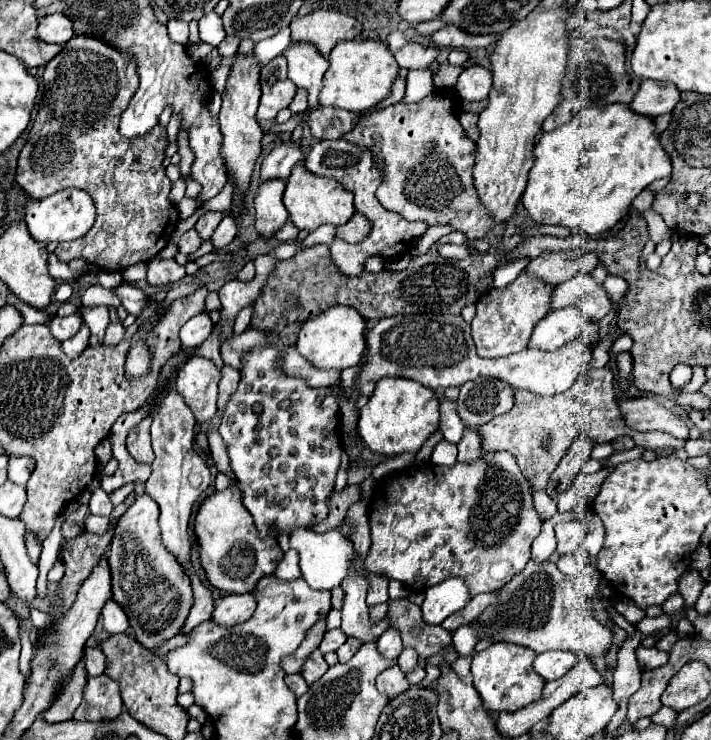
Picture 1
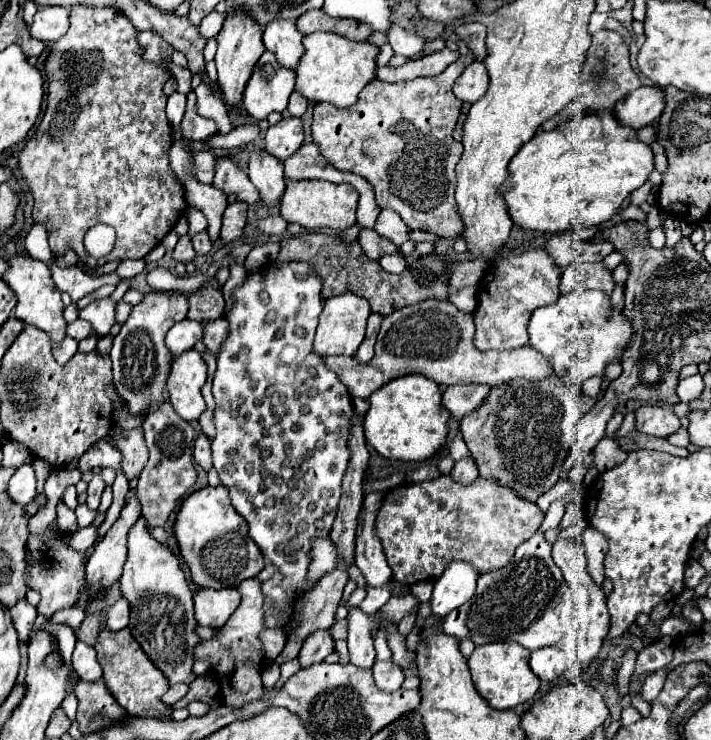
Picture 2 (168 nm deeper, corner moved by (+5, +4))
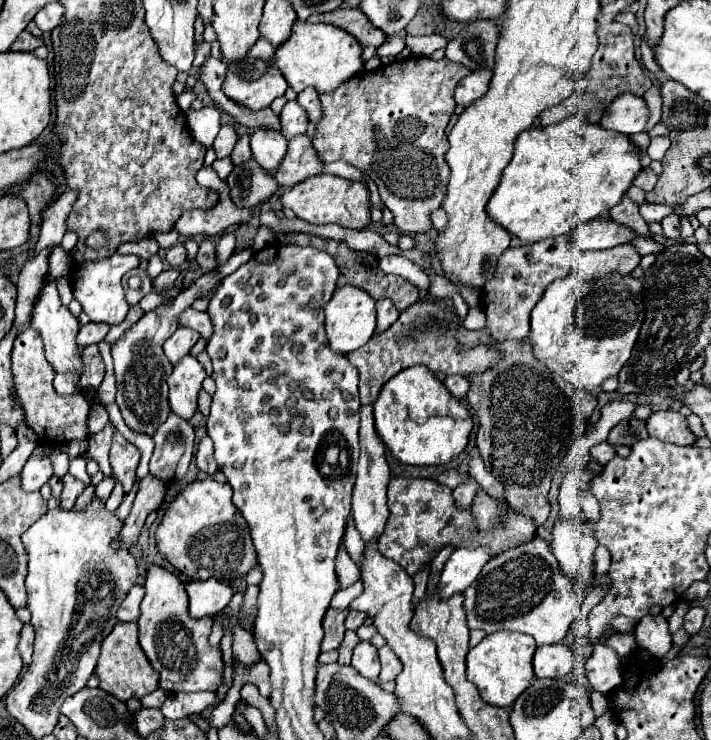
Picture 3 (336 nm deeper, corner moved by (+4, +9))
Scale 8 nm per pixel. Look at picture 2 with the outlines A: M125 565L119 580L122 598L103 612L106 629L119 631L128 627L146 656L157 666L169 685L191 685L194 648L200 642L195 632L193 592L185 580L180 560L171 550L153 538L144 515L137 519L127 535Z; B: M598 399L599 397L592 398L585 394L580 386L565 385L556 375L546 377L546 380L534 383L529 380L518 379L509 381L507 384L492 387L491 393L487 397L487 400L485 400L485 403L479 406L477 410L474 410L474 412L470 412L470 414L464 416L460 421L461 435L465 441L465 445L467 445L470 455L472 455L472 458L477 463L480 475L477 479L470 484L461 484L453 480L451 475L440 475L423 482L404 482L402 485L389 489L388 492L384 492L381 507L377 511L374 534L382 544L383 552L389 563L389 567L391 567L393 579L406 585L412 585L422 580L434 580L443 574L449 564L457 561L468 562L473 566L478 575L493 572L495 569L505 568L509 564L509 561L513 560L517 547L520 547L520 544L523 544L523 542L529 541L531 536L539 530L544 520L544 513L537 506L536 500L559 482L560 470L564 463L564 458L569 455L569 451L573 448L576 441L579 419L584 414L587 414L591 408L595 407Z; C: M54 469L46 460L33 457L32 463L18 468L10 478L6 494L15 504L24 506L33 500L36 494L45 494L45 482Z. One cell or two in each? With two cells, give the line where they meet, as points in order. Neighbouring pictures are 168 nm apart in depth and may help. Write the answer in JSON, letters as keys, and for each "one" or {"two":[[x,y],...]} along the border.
{"A":{"two":[[122,598],[129,607],[128,626]]},"B":{"two":[[480,476],[492,476],[502,484],[512,487],[521,496],[535,503]]},"C":{"two":[[31,463],[30,465],[35,475],[35,487],[38,492]]}}

